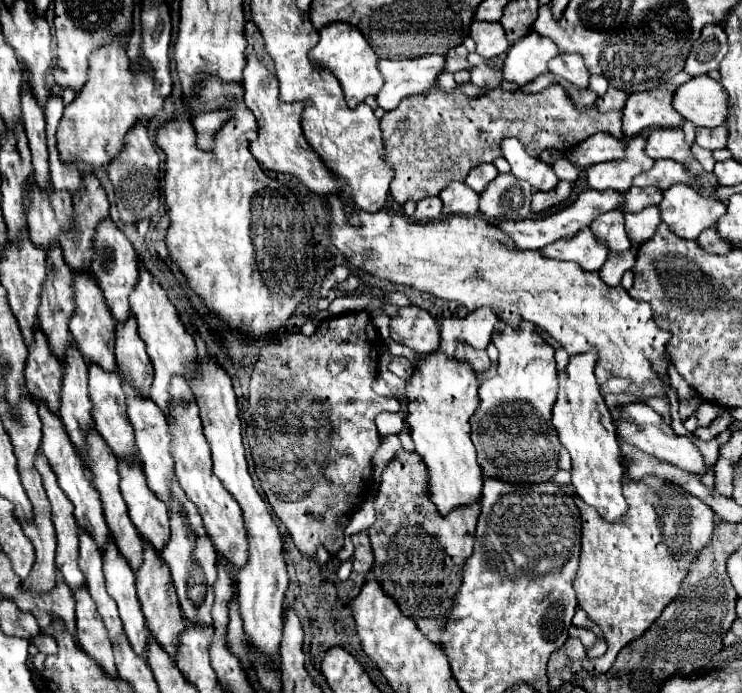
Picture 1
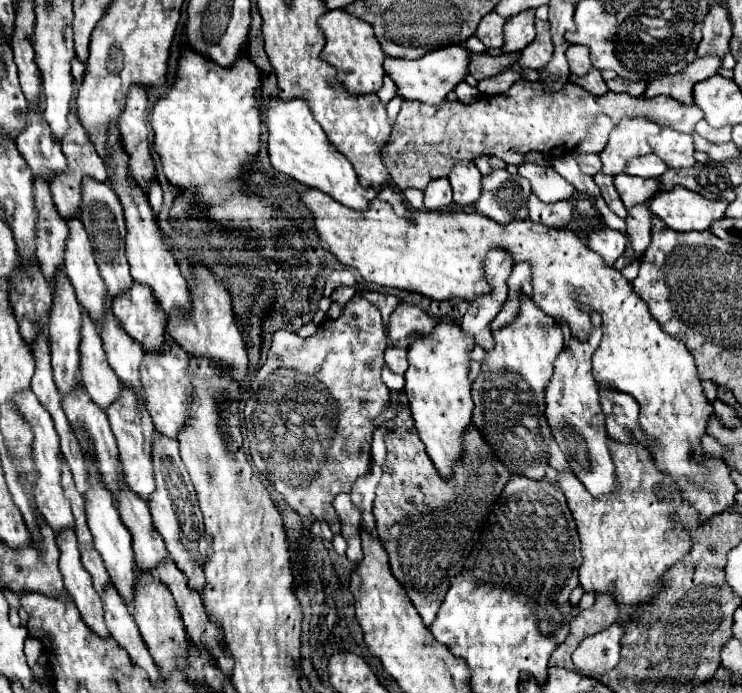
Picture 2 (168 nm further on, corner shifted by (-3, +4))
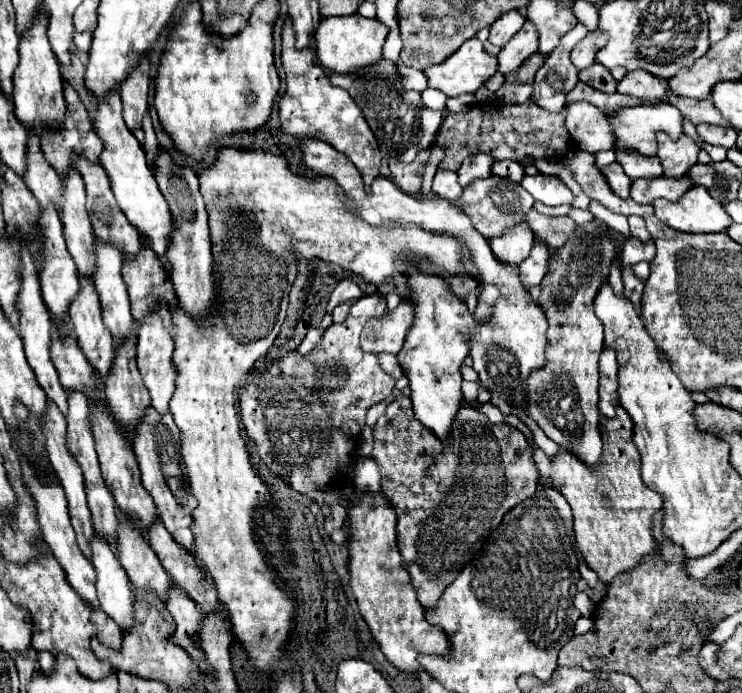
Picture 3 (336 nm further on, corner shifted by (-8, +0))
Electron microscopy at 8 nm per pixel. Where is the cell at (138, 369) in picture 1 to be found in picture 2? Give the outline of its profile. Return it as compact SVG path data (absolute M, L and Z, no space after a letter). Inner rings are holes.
M135 283L127 293L111 301L111 309L123 331L135 339L145 353L161 351L165 315L157 307L149 289Z

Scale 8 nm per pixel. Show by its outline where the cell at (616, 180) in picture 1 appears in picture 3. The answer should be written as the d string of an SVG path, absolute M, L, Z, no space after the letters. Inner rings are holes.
M660 101L660 105L634 105L608 121L616 133L618 147L636 149L646 157L656 155L658 131L668 133L672 141L682 133L682 117L678 109L666 101Z

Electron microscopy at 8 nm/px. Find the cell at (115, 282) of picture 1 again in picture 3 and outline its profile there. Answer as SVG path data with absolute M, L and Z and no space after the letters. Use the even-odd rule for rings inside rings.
M80 157L80 161L76 161L74 167L80 171L80 175L86 183L86 195L88 195L86 209L88 209L92 225L94 225L94 235L104 239L106 243L112 243L124 255L134 257L140 249L140 235L136 233L136 227L124 217L122 209L116 205L116 197L110 189L110 181L108 181L108 175L104 173L104 167L102 165L88 165L88 161L84 161L84 157Z

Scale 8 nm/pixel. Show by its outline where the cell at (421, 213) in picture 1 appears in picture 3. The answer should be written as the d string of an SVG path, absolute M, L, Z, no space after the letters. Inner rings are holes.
M438 171L432 183L432 193L446 201L458 201L462 195L462 185L458 183L456 171Z

